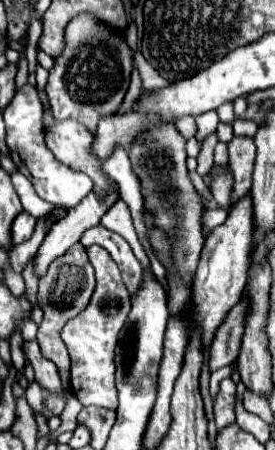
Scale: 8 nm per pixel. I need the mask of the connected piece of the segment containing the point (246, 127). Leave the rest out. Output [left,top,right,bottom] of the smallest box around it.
[233,119,257,135]

